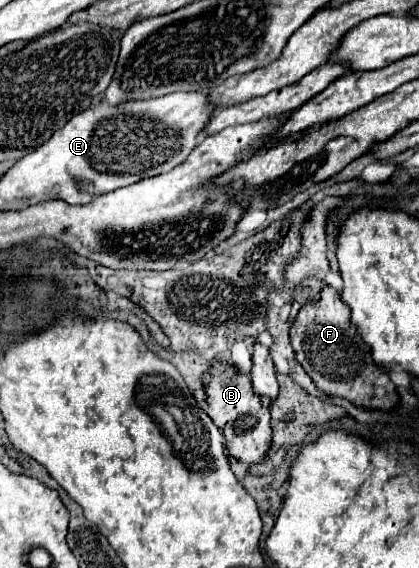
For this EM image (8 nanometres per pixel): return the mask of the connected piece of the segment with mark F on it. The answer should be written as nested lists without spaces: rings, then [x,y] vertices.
[[[324,286],[318,300],[302,304],[298,316],[290,326],[290,344],[296,360],[302,364],[306,374],[324,394],[336,394],[350,400],[354,406],[388,410],[398,402],[396,388],[370,354],[370,346],[358,336],[356,326],[350,322],[350,308],[340,300],[340,294],[332,286]]]

